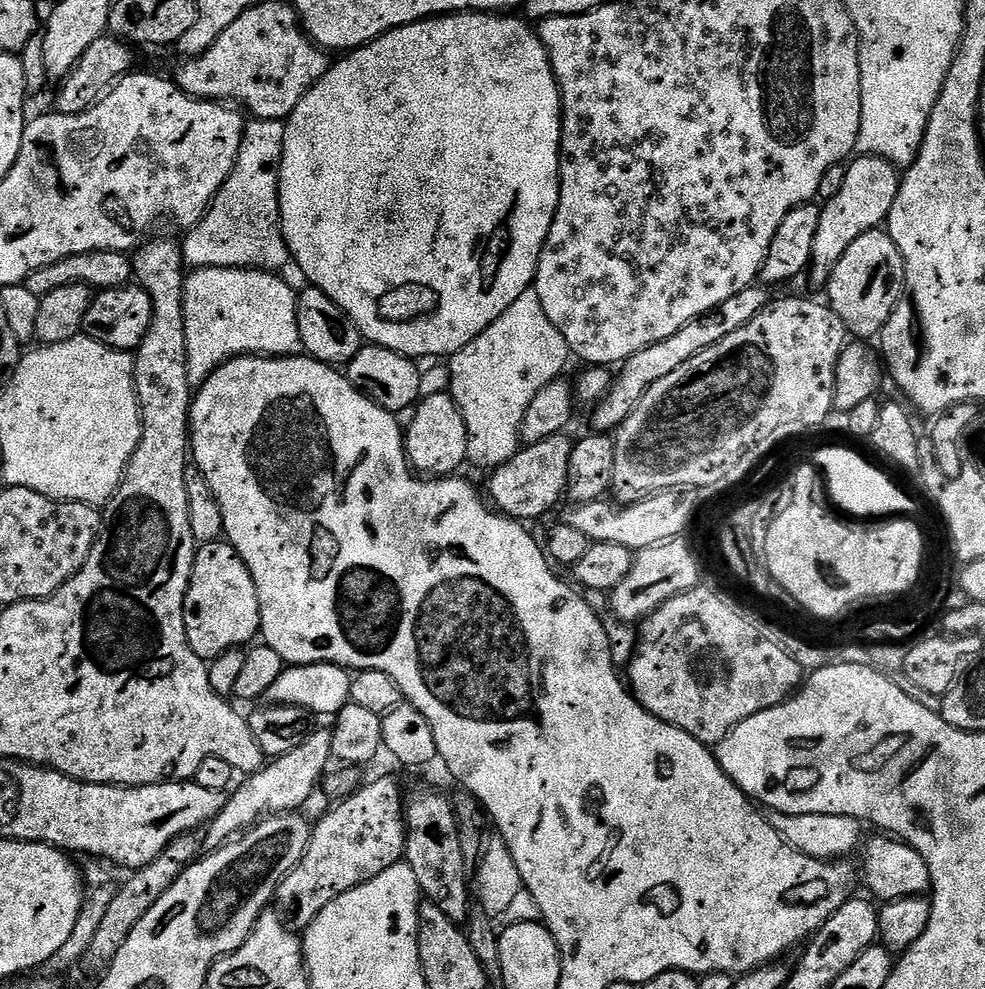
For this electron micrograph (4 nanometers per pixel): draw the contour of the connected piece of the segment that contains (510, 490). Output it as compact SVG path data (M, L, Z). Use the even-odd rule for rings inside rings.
M561 434L546 438L537 444L521 447L510 462L495 469L488 480L488 492L491 503L505 516L514 520L529 522L544 516L556 503L565 499L568 491L568 475L570 474L570 454L573 441Z

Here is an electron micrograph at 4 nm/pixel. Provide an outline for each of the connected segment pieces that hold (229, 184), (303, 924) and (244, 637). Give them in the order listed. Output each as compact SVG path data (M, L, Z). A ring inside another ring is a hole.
M255 118L249 119L244 125L244 138L240 143L238 150L238 158L236 165L232 168L232 173L228 176L228 180L220 187L220 193L216 199L212 201L212 207L205 212L203 218L195 228L187 233L188 236L182 240L184 249L184 263L189 269L195 270L198 268L258 268L265 272L275 273L276 268L284 268L290 264L290 253L284 235L280 229L280 163L282 162L282 154L284 153L284 125L282 120L258 120Z
M380 776L377 780L372 780L369 784L361 783L356 791L345 795L345 800L341 802L337 808L332 808L320 821L315 821L312 837L308 843L306 854L302 854L302 862L298 862L298 866L294 866L294 870L290 870L290 874L280 883L280 889L276 891L274 897L275 903L280 903L278 907L279 915L285 924L293 930L303 930L308 928L314 922L314 918L318 918L318 914L322 914L322 910L326 910L326 906L330 906L330 902L334 902L334 898L338 898L342 894L346 894L350 890L354 890L359 884L370 882L370 878L378 878L378 874L382 874L382 870L390 870L390 866L401 863L404 860L404 847L406 846L406 838L408 830L404 826L404 809L406 807L405 793L400 793L400 784L392 776Z
M217 542L197 547L192 577L184 603L186 638L205 662L232 649L243 649L257 639L260 630L260 603L258 590L250 570L231 544ZM252 640L252 641L251 641Z

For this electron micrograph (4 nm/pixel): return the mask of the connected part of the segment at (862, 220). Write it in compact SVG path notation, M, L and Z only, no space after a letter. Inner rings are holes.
M857 155L847 165L846 182L842 182L842 190L838 190L834 198L823 201L820 210L818 235L814 238L810 265L810 277L814 283L827 285L834 266L838 266L842 254L850 250L850 242L854 242L854 238L862 238L862 234L877 231L887 221L894 198L898 198L901 179L896 165L880 156Z

